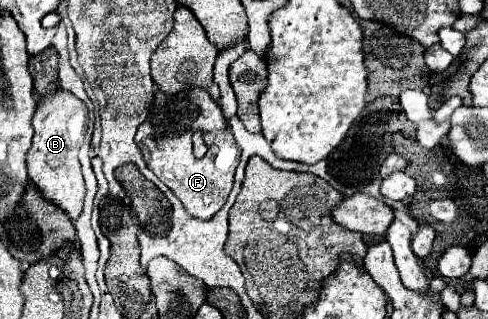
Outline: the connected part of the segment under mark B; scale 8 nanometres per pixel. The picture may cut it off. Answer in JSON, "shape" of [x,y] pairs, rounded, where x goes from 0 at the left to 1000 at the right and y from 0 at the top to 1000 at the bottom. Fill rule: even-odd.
{"shape":[[[113,279],[100,298],[80,298],[76,342],[68,361],[72,423],[55,486],[55,542],[59,561],[76,580],[76,592],[92,611],[92,624],[137,661],[137,674],[150,693],[166,674],[174,618],[174,574],[158,480],[174,436],[178,386],[182,386],[178,335],[150,292],[133,279]]]}

